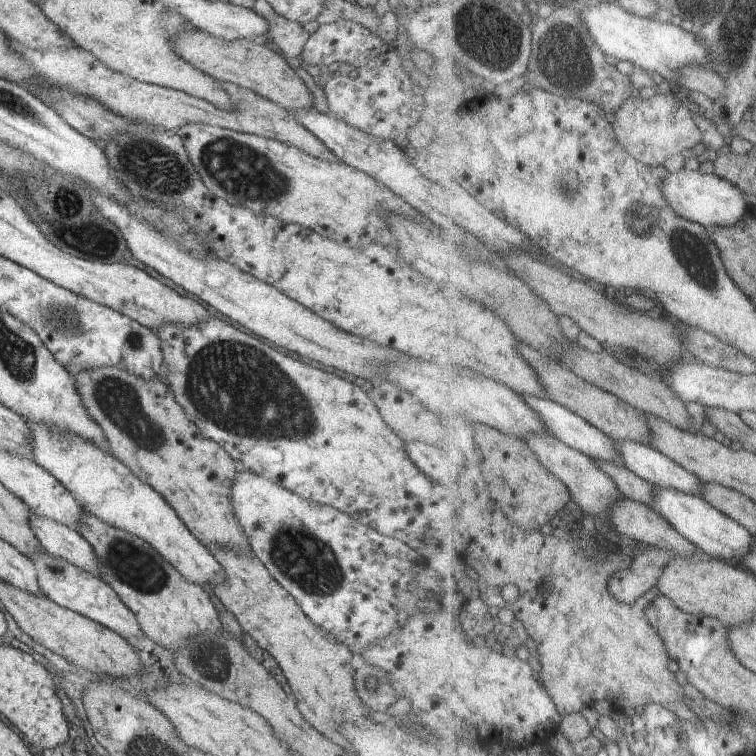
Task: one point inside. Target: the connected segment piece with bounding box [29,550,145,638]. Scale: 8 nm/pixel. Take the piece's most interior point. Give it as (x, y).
(69, 587)

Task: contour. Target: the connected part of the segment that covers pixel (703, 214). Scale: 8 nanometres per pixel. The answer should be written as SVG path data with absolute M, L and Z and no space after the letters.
M684 167L678 172L672 172L664 180L662 188L672 208L678 214L707 227L738 226L746 218L746 213L750 209L750 204L746 202L746 192L731 180L722 178L715 172L704 174L698 169L690 170Z

